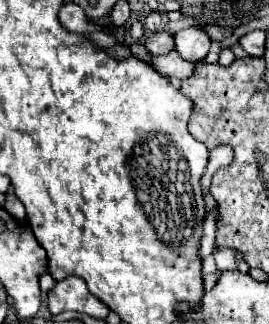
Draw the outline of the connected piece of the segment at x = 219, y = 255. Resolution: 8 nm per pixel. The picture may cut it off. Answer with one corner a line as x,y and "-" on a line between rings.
216,247
214,249
214,259
220,271
224,269
236,269
236,259
242,259
240,251
236,249
224,249
224,247

